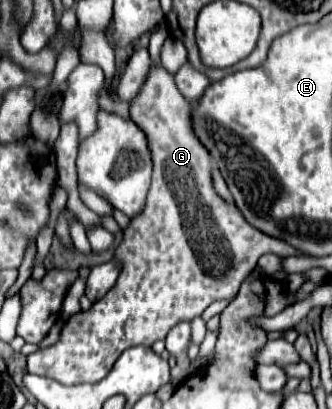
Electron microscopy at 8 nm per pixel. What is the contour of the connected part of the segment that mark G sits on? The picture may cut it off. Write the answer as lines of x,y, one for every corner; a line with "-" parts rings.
151,68
147,82
141,92
131,100
131,118
143,130
153,160
153,184
147,196
145,210
135,216
123,234
115,256
123,262
117,284
97,300
91,310
73,314
61,330
59,340
39,352
27,356
27,372
47,376
59,384
95,384
103,380
113,368
115,360
123,350
131,346
151,346
157,340
165,340
167,332
183,322
199,316
215,300
233,300
239,292
241,282
257,266
263,254
277,256
301,256
281,240
273,240
263,232
257,232
241,212
225,202
213,188
213,158
201,144
193,130
191,106
185,102
173,82
173,74
165,68

